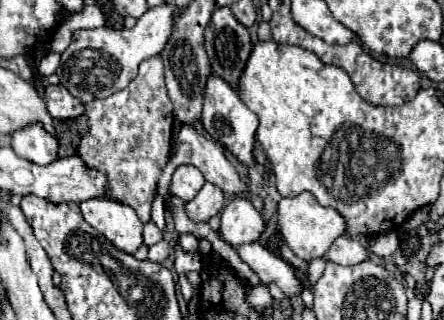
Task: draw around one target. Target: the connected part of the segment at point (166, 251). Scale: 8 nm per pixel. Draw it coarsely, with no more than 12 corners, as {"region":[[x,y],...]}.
{"region":[[162,239],[150,245],[148,261],[162,263],[170,245]]}

